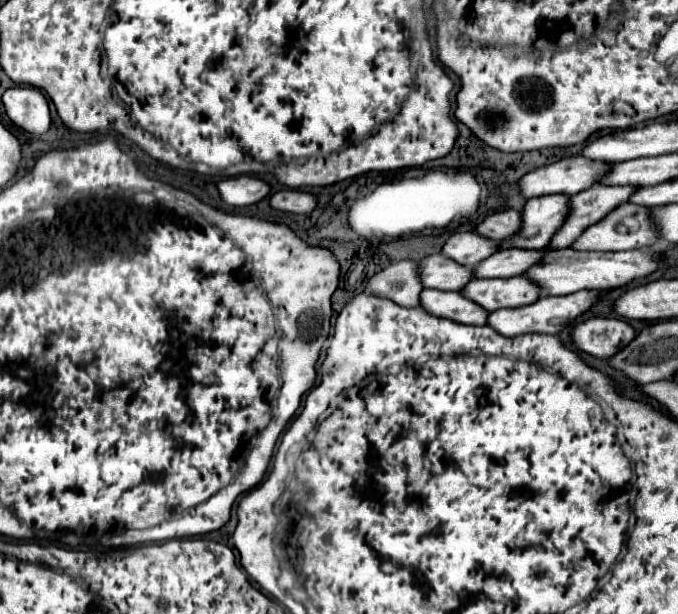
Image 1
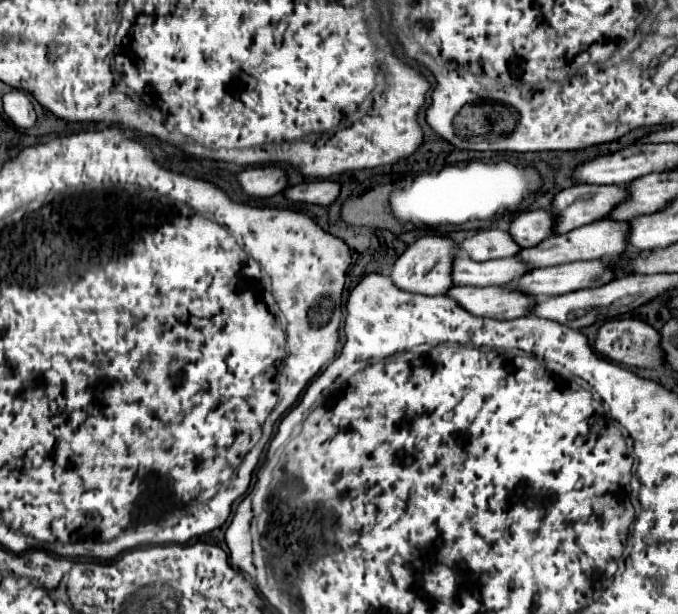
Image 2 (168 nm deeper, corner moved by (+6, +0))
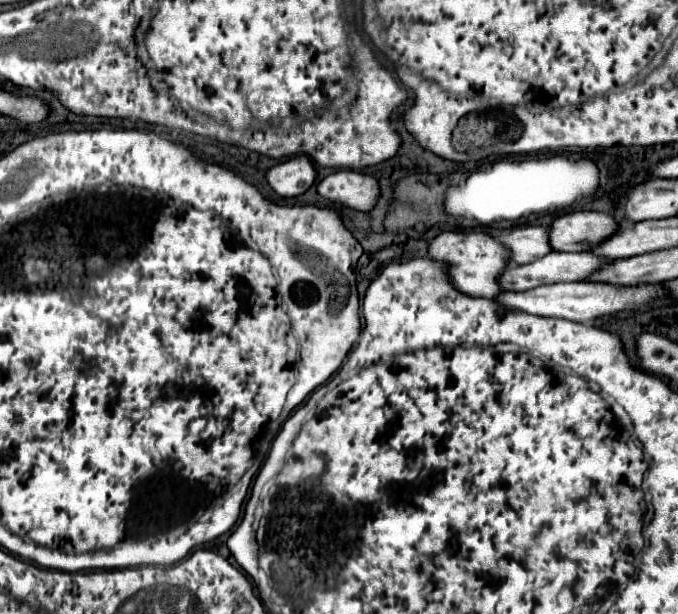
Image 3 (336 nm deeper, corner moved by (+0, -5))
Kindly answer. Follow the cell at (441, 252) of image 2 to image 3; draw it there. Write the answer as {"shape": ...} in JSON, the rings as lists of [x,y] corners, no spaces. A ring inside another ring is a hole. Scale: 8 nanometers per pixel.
{"shape":[[[442,232],[430,242],[428,258],[446,264],[454,288],[472,298],[490,298],[500,292],[498,284],[494,284],[494,272],[508,264],[502,244],[482,232]]]}

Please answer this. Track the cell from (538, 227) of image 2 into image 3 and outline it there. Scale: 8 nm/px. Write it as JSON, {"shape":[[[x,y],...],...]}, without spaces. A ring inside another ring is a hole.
{"shape":[[[570,212],[548,228],[548,242],[556,252],[582,252],[618,228],[614,216],[602,212]]]}

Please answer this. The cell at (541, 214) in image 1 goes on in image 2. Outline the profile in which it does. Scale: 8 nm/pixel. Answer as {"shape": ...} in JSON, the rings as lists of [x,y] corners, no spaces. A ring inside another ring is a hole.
{"shape":[[[576,185],[560,191],[552,201],[552,211],[558,213],[556,235],[604,219],[620,199],[624,199],[620,185]]]}

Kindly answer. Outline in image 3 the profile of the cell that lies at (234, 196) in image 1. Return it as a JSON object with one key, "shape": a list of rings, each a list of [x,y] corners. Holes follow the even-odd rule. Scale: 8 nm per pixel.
{"shape":[[[306,156],[290,158],[266,172],[266,180],[270,188],[284,198],[300,196],[314,184],[316,172]]]}

